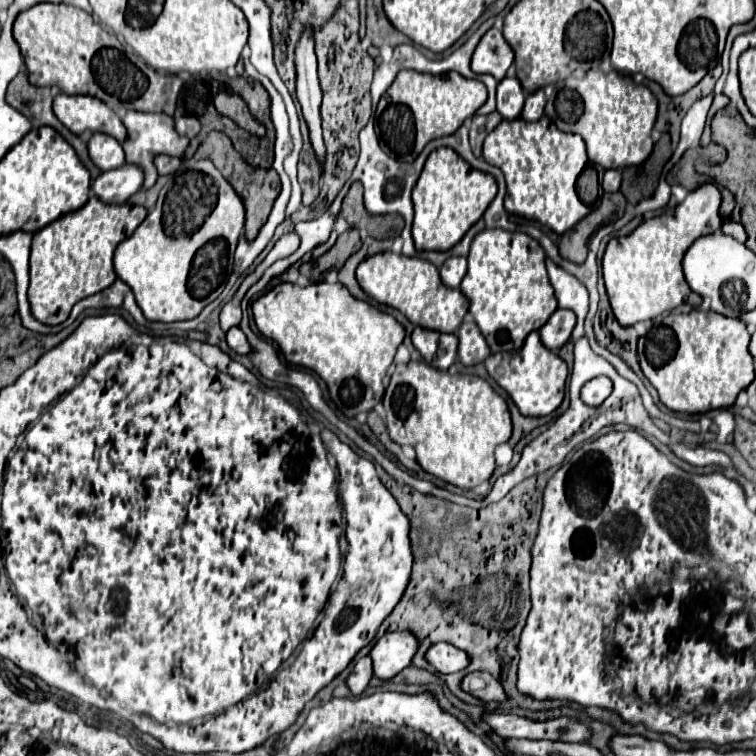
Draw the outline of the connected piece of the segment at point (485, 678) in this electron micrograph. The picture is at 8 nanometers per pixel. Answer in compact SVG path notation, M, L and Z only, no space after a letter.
M470 672L462 678L460 688L484 702L500 702L506 700L506 694L496 678L492 678L488 672Z

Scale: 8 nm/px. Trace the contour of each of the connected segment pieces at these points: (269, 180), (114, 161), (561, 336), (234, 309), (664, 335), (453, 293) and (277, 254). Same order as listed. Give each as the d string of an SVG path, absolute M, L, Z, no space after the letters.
M210 132L208 138L202 142L202 146L196 150L196 160L208 158L214 162L214 166L222 172L222 176L232 184L232 188L236 190L236 194L242 198L244 208L246 208L246 228L244 228L244 236L246 240L254 240L256 234L260 232L260 228L264 226L264 222L268 220L270 214L270 206L272 200L276 200L278 190L280 190L280 180L278 174L270 168L270 170L256 170L252 166L248 166L242 156L232 148L232 142L226 134L222 132Z
M92 134L88 140L88 154L100 170L112 170L124 164L124 150L120 142L108 134Z
M558 308L550 318L548 322L544 324L544 328L540 328L540 338L542 338L542 344L550 350L558 350L562 348L570 334L572 334L572 328L576 324L576 314L572 314L572 310L562 310Z
M246 280L240 290L234 294L234 298L230 302L224 304L222 312L220 312L220 324L222 324L222 330L228 330L232 326L238 326L240 324L240 318L242 318L242 310L240 310L240 300L242 296L246 294L246 290L254 284L256 280Z
M692 310L688 314L674 314L666 318L660 326L652 326L646 336L638 340L638 358L644 376L658 390L660 402L674 412L686 414L704 414L708 410L730 408L746 386L750 386L754 378L754 364L748 352L750 334L740 318L720 316L716 312Z
M394 252L376 254L358 266L356 280L360 288L378 304L400 310L412 324L422 328L436 332L454 332L468 312L468 298L464 298L460 290L446 288L440 280L438 268L432 262L420 258L398 256Z
M288 232L288 234L280 236L280 240L276 240L274 248L268 252L266 258L274 260L274 262L280 260L280 258L288 258L290 254L294 254L294 252L298 250L298 246L300 246L300 238L298 238L298 234L296 234L296 232Z

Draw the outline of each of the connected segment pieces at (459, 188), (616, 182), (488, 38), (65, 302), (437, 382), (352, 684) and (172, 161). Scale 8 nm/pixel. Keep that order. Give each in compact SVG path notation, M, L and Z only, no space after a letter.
M436 148L428 156L424 170L412 190L412 238L416 250L450 250L456 242L460 242L468 228L482 218L488 204L494 200L496 190L496 180L490 174L472 170L468 162L464 162L464 158L460 158L450 148Z
M606 170L604 178L602 178L602 188L604 192L618 192L620 190L620 172L618 170Z
M490 28L480 44L474 50L472 56L472 72L476 74L492 74L498 82L506 76L508 68L514 62L514 52L504 40L502 32L496 28Z
M90 196L90 200L80 210L66 214L64 218L58 218L56 222L36 232L32 236L28 286L32 316L48 326L62 324L78 300L108 288L116 280L112 268L116 246L132 236L146 214L148 212L144 206L104 204L96 196Z
M408 362L396 364L390 384L384 392L382 404L386 408L386 428L392 442L404 446L410 444L416 450L418 464L432 476L454 484L458 488L474 488L480 482L488 480L494 472L494 448L502 442L508 442L512 434L510 412L506 400L492 390L492 386L474 374L448 374L426 362Z
M366 656L366 658L360 658L360 660L354 664L352 674L346 678L346 686L348 686L350 694L352 694L352 696L360 696L360 694L366 690L370 678L372 678L372 662L370 662L370 658Z
M158 156L158 158L154 160L154 164L156 164L156 168L158 168L158 174L160 174L160 176L166 176L166 174L176 172L178 166L182 164L182 160L180 160L180 158L172 158L172 156Z

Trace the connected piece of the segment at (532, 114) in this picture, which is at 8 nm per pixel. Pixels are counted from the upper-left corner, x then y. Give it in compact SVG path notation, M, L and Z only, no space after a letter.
M536 90L536 92L528 94L520 118L524 118L526 122L536 122L536 120L542 118L542 114L544 114L544 104L546 104L544 90Z

